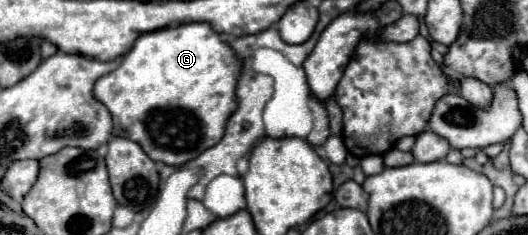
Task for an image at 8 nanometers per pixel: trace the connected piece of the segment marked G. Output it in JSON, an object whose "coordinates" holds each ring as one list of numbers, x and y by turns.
{"coordinates":[[188,23,188,25,178,25,178,27,170,27,170,29,158,29,158,31,150,31,146,35,140,35,138,37,138,43,134,43,134,47,124,55,120,57,120,65,100,77,94,85,94,95,98,101,102,101,108,111,112,113,114,117,114,137,122,135,122,137,128,137,128,139,134,139,144,151,146,155,150,155,150,159,154,161,162,161,166,165,174,165,174,167,182,167,186,165,188,161,196,159,202,151,214,147,214,143,218,143,218,139,222,139,224,135,224,129,226,129,226,123,228,123,228,117,238,109,238,101,236,101,236,85,238,85,238,77,242,73,242,59,236,55,236,51,224,41,224,37,212,29,210,23]]}

